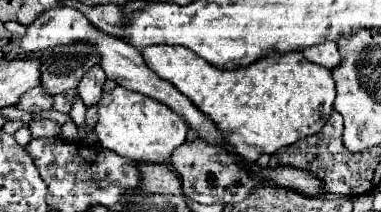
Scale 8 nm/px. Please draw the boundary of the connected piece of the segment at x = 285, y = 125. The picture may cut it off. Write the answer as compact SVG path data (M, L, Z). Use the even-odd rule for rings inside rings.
M150 45L142 49L142 55L146 57L146 65L164 81L172 83L180 93L184 93L202 113L206 113L224 133L232 133L232 145L240 155L246 159L258 159L262 153L276 153L280 147L292 145L298 139L318 133L326 119L330 117L332 103L336 97L334 79L330 69L324 69L316 63L310 63L304 59L300 51L290 53L272 53L264 59L258 59L256 63L248 67L238 69L218 69L198 57L194 51L188 51L182 45Z

